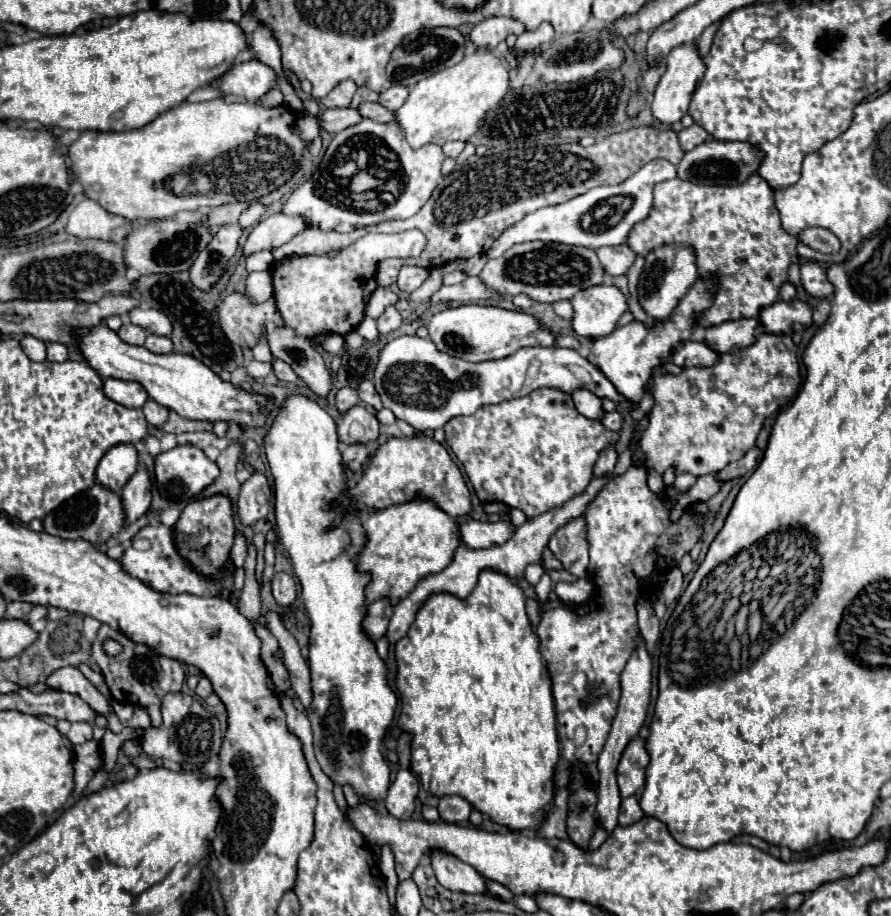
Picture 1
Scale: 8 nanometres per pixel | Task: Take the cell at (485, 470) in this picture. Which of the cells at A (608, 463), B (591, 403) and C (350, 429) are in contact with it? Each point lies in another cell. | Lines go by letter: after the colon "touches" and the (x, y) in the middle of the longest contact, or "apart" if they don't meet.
A: touches (598, 457)
B: touches (579, 411)
C: apart

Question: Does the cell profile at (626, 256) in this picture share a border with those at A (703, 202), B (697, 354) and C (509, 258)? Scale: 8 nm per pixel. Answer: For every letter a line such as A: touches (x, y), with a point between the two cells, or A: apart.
A: touches (631, 248)
B: apart
C: touches (601, 264)

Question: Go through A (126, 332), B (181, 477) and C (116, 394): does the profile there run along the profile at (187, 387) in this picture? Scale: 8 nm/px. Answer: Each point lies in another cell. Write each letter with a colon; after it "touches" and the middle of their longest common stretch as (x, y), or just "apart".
A: touches (128, 343)
B: apart
C: touches (130, 380)

